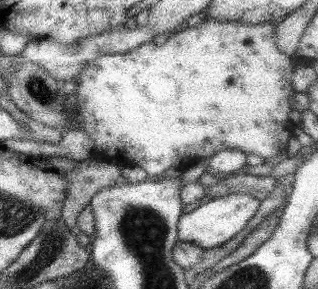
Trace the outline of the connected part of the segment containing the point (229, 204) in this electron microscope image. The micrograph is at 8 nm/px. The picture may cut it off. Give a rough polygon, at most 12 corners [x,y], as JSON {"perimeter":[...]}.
{"perimeter":[[229,193],[178,221],[181,242],[219,247],[247,225],[260,201]]}

